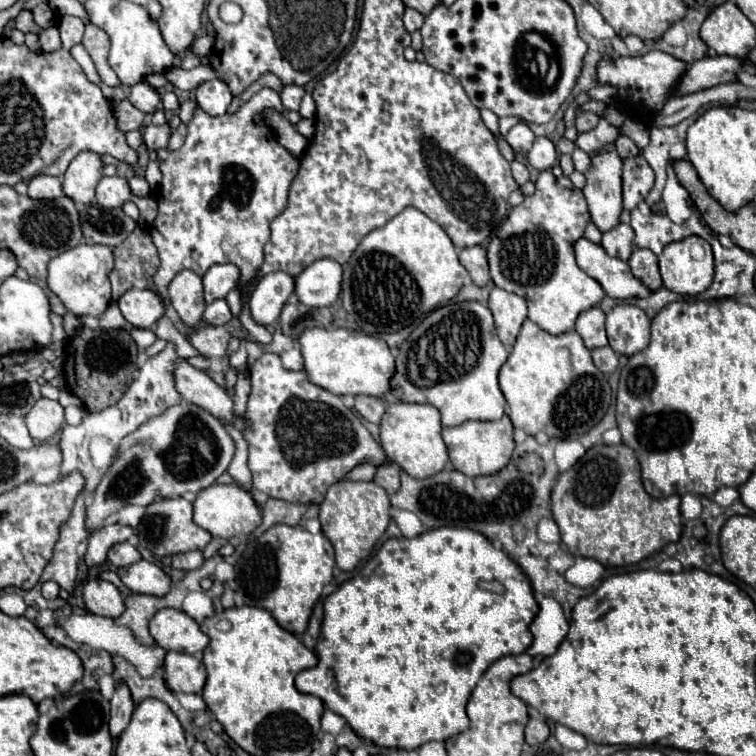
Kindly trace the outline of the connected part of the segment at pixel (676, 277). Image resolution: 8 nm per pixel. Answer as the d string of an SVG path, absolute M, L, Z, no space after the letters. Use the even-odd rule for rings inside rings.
M686 237L666 245L660 259L660 275L666 289L678 295L698 295L710 287L714 277L714 257L708 241L702 237ZM698 243L704 247L702 259L692 259L690 247Z

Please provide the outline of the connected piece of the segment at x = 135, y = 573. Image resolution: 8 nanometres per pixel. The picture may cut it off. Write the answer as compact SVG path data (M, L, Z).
M138 561L128 567L118 569L120 581L132 591L132 593L142 593L142 595L166 595L170 591L170 577L154 563L150 561Z

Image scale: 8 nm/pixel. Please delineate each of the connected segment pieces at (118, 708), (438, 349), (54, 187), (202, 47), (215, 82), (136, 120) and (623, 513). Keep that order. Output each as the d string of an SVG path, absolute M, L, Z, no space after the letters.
M120 685L114 691L110 707L112 707L112 711L110 711L112 713L112 717L110 717L110 735L120 737L120 733L130 723L130 717L132 717L132 711L134 711L134 701L130 701L130 691L126 689L126 685Z
M478 301L450 303L432 311L400 345L390 389L398 401L436 407L444 427L468 419L496 421L506 411L506 399L498 387L498 371L506 359L508 349L494 331L490 309Z
M38 175L28 181L28 195L32 199L58 199L62 197L62 181L50 175Z
M204 31L202 35L196 35L196 37L194 37L194 41L192 41L192 45L190 45L190 51L192 51L196 57L206 57L206 55L210 53L212 45L214 45L214 37Z
M212 79L212 81L206 81L206 83L196 87L196 103L198 103L198 107L202 111L206 111L208 115L212 115L212 117L226 113L230 101L232 101L230 89L220 79Z
M128 99L112 105L112 111L114 111L114 117L118 121L118 129L122 133L128 133L128 131L134 131L134 129L140 129L142 127L144 113L138 111Z
M598 443L594 445L592 449L586 451L586 455L568 471L560 473L558 475L558 481L556 481L556 487L552 489L552 517L560 529L560 537L562 537L562 543L568 547L568 551L572 553L572 549L576 549L576 555L580 557L592 557L596 561L602 561L602 565L606 567L624 567L624 565L632 565L632 563L638 563L642 559L646 559L648 555L660 551L666 543L672 543L672 541L678 541L680 539L680 533L682 533L682 515L680 515L680 497L678 495L670 495L670 497L662 497L662 499L654 499L650 497L646 491L644 491L644 485L642 485L642 479L640 479L640 463L634 455L634 451L624 445L624 443L618 443L618 445L604 445L604 443Z

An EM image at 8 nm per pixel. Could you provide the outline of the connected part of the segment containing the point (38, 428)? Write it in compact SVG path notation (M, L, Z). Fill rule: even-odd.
M42 397L38 405L34 405L34 409L26 415L26 427L36 443L48 441L64 425L66 425L64 409L58 401L52 401L52 399Z

